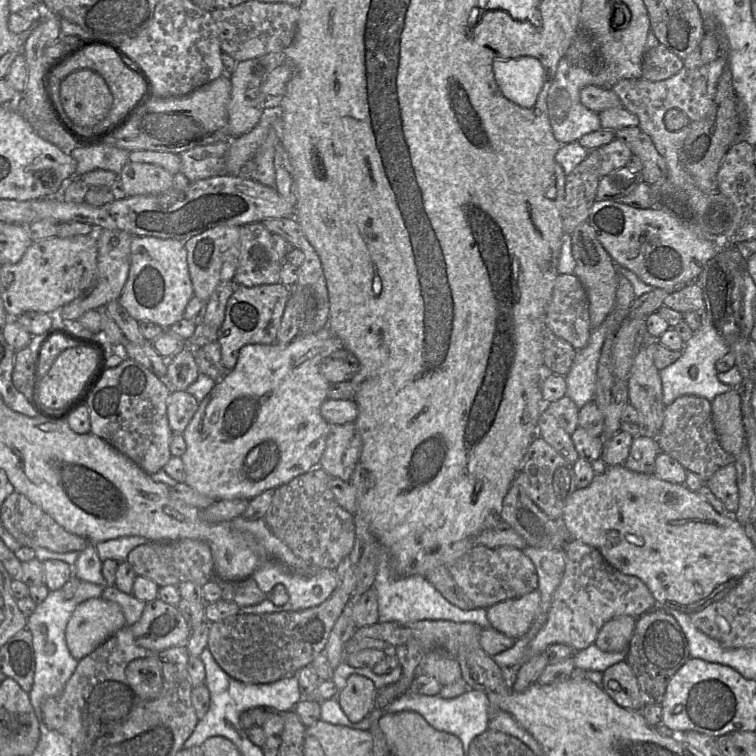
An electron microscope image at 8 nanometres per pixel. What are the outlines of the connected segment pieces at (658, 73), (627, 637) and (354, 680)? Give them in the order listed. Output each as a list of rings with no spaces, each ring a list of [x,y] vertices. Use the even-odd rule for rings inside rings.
[[[659,43],[645,52],[642,77],[649,81],[665,80],[678,73],[683,66],[682,59]]]
[[[618,616],[605,623],[599,630],[595,645],[604,652],[627,652],[637,618]]]
[[[359,674],[349,676],[337,700],[350,721],[360,722],[373,711],[376,690],[371,679]]]

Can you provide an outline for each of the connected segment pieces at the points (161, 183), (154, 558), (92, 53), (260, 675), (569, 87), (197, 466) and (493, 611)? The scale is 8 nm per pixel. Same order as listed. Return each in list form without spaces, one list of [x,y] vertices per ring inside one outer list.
[[[127,162],[120,179],[126,196],[154,195],[173,187],[173,175],[161,166]]]
[[[183,538],[174,541],[149,541],[132,549],[126,561],[139,576],[147,577],[160,587],[178,586],[182,582],[191,581],[203,586],[214,576],[213,558],[210,546],[197,539]]]
[[[100,44],[85,47],[72,58],[70,58],[66,63],[58,67],[51,76],[50,83],[52,89],[56,91],[58,88],[61,88],[62,81],[68,75],[80,69],[93,70],[104,78],[113,96],[113,103],[107,116],[96,125],[88,127],[73,125],[74,129],[79,133],[90,134],[107,128],[111,124],[115,123],[123,114],[125,114],[127,110],[132,107],[143,94],[145,83],[141,75],[132,69],[122,59],[117,51],[108,46]]]
[[[345,557],[336,569],[338,586],[332,595],[318,606],[300,611],[252,614],[239,612],[209,627],[207,648],[218,665],[233,679],[248,684],[265,684],[278,681],[277,678],[311,665],[314,658],[324,650],[330,633],[341,615],[345,605],[354,593],[356,578],[349,557]]]
[[[563,56],[546,99],[547,114],[553,134],[561,144],[578,141],[582,136],[603,129],[598,112],[586,108],[580,100],[582,88],[593,84],[593,69],[573,64]]]
[[[328,327],[314,334],[298,335],[286,345],[275,342],[272,344],[249,344],[242,347],[233,370],[229,371],[217,382],[212,391],[200,402],[197,411],[183,432],[187,446],[185,453],[182,455],[182,462],[184,463],[186,473],[184,483],[215,501],[224,499],[246,499],[250,501],[264,491],[284,485],[320,465],[329,433],[329,423],[322,417],[320,412],[322,403],[328,398],[329,382],[321,375],[320,365],[326,357],[342,347],[340,339],[332,334]]]
[[[538,589],[519,598],[508,599],[487,608],[490,626],[513,639],[525,635],[535,620],[540,608],[541,595]]]

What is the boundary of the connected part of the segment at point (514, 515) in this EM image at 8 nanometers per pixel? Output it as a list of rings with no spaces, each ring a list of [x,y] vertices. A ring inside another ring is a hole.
[[[518,472],[513,479],[508,494],[503,500],[500,514],[501,521],[508,524],[526,542],[528,546],[540,549],[563,549],[571,540],[562,518],[552,519],[546,515],[529,497],[529,477],[524,472]]]

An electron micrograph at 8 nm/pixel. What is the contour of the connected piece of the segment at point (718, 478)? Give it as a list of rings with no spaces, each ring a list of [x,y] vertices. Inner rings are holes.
[[[735,464],[718,469],[706,482],[712,493],[723,503],[727,513],[734,515],[739,505]]]

